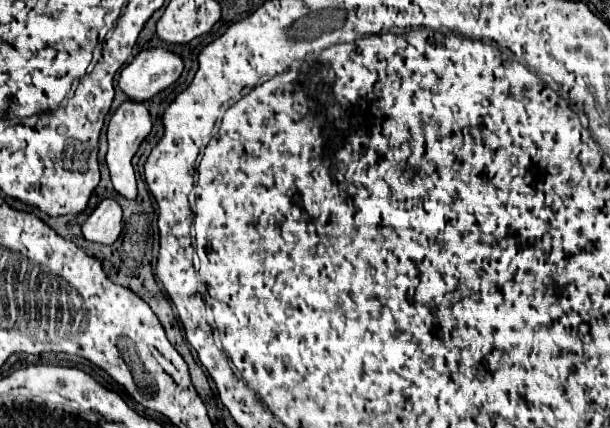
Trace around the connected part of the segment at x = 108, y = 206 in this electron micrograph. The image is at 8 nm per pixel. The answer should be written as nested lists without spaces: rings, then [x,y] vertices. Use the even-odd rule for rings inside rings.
[[[102,199],[82,223],[82,235],[94,243],[114,243],[122,231],[122,209],[114,199]]]

